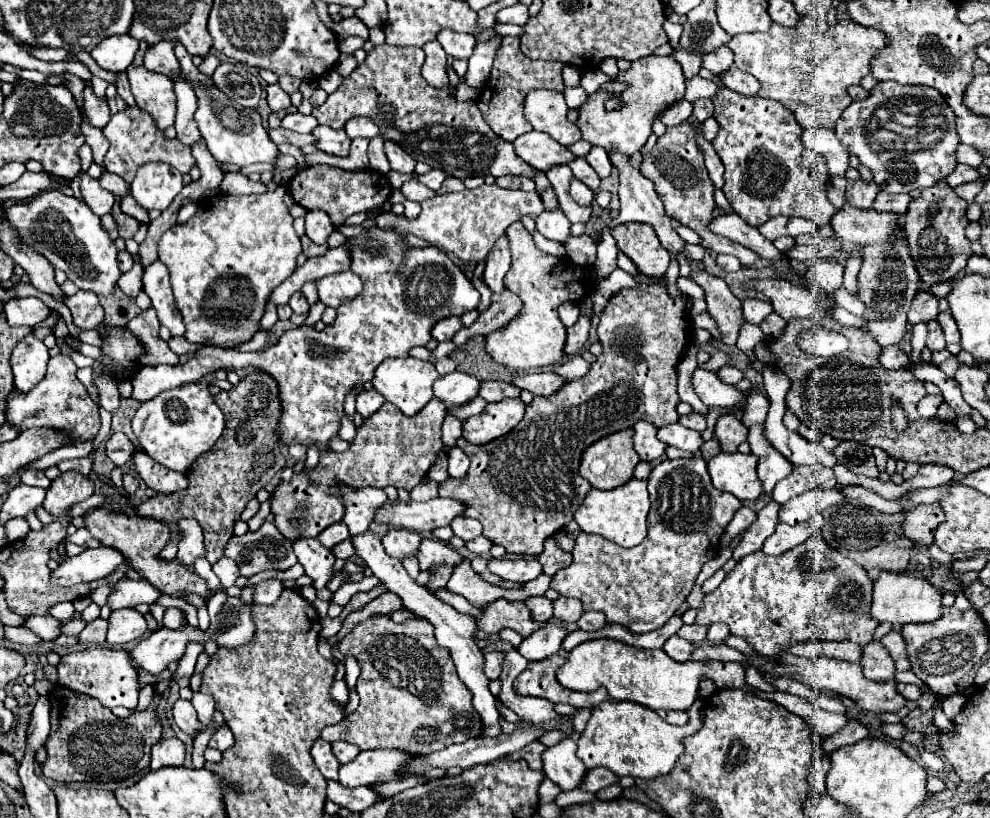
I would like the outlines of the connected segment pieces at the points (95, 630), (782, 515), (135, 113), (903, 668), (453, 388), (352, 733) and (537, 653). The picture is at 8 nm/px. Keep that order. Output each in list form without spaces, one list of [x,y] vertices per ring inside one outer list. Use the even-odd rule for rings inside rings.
[[[97,618],[95,622],[83,628],[83,632],[79,634],[79,644],[89,644],[89,646],[105,644],[105,634],[107,634],[107,620]]]
[[[837,488],[831,490],[811,490],[801,496],[791,498],[787,504],[779,508],[779,520],[787,524],[807,522],[813,514],[827,510],[829,506],[837,506],[845,502],[845,494]]]
[[[127,108],[125,112],[119,112],[111,116],[109,124],[103,128],[103,134],[111,142],[111,148],[105,156],[105,170],[115,172],[125,182],[133,182],[133,176],[137,174],[137,168],[149,162],[167,162],[175,166],[181,174],[187,174],[191,166],[195,166],[195,158],[191,156],[191,148],[181,144],[177,138],[169,140],[165,134],[153,124],[153,118],[147,112],[141,112],[139,108]]]
[[[889,632],[887,636],[881,638],[881,644],[889,650],[889,654],[893,656],[895,660],[895,666],[899,672],[907,672],[911,670],[911,664],[909,664],[909,658],[907,658],[907,650],[905,650],[905,640],[899,632]]]
[[[451,372],[451,374],[445,374],[441,376],[435,384],[433,384],[433,394],[443,400],[447,404],[447,410],[451,406],[457,406],[457,404],[465,404],[469,402],[471,398],[477,396],[477,390],[479,390],[479,380],[471,374],[465,374],[465,372]]]
[[[377,614],[359,622],[337,648],[343,656],[353,656],[359,662],[361,702],[345,720],[325,728],[321,732],[323,740],[353,742],[361,750],[393,748],[411,756],[425,756],[481,736],[481,720],[471,706],[471,692],[459,680],[449,652],[437,644],[429,620],[395,624],[385,614]],[[373,660],[393,660],[393,670],[401,674],[401,684],[393,686],[391,680],[383,678]]]
[[[549,622],[545,628],[531,634],[529,638],[525,638],[517,650],[529,662],[539,662],[539,660],[545,660],[545,658],[557,654],[561,650],[563,638],[565,638],[565,630],[559,624]]]

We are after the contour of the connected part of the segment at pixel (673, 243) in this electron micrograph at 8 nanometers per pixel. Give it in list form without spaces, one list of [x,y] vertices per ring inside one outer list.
[[[611,156],[611,162],[615,168],[621,170],[621,176],[619,176],[619,198],[621,198],[621,210],[619,210],[619,216],[611,222],[611,226],[617,226],[617,224],[625,224],[625,222],[643,222],[643,224],[649,224],[655,228],[661,244],[667,248],[667,250],[679,250],[679,252],[685,252],[683,248],[683,240],[679,238],[679,234],[671,228],[671,218],[665,214],[665,208],[663,208],[663,202],[661,198],[657,198],[657,190],[653,188],[651,180],[641,176],[639,170],[631,168],[629,166],[629,158],[627,156]]]

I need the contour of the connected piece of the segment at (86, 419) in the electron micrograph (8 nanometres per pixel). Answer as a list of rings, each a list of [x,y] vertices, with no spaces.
[[[59,354],[49,360],[45,378],[29,392],[11,392],[7,396],[5,422],[17,426],[19,432],[29,428],[53,428],[61,430],[71,438],[71,444],[93,440],[99,432],[99,410],[87,394],[87,388],[77,380],[77,366],[67,354]]]

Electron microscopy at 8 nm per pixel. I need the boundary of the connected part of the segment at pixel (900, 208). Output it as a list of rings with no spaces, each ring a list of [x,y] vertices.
[[[879,192],[875,198],[873,208],[877,212],[895,212],[895,214],[905,214],[907,206],[911,202],[909,194],[887,194],[887,192]]]

